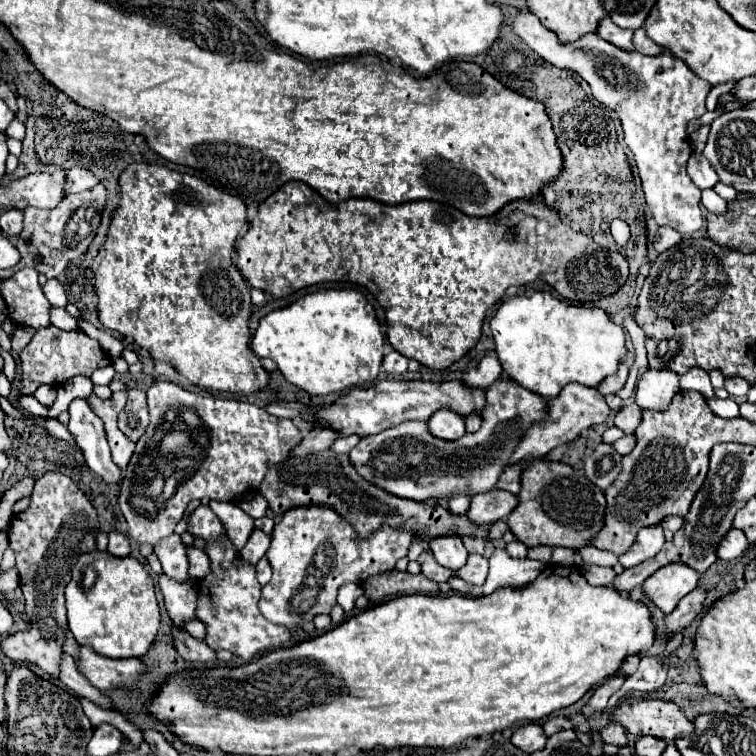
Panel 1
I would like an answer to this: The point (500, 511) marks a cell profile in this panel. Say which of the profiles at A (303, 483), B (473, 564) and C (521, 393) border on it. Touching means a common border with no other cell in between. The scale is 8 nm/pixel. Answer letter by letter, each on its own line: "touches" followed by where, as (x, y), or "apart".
A: touches (476, 522)
B: apart
C: touches (483, 492)

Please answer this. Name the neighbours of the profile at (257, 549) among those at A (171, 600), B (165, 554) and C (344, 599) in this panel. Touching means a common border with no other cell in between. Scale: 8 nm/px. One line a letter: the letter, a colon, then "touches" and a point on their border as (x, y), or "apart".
A: apart
B: apart
C: apart

